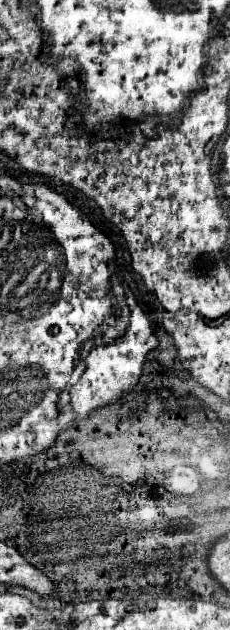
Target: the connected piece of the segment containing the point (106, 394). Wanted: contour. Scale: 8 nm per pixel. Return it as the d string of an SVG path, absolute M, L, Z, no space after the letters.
M125 293L130 307L130 326L122 338L118 338L112 346L98 346L86 358L86 370L80 376L80 382L70 390L72 396L72 414L76 418L86 418L92 410L98 410L118 400L124 393L128 393L137 385L142 376L142 366L150 350L158 348L158 340L152 332L152 326L142 312L142 308L135 301L132 293Z

